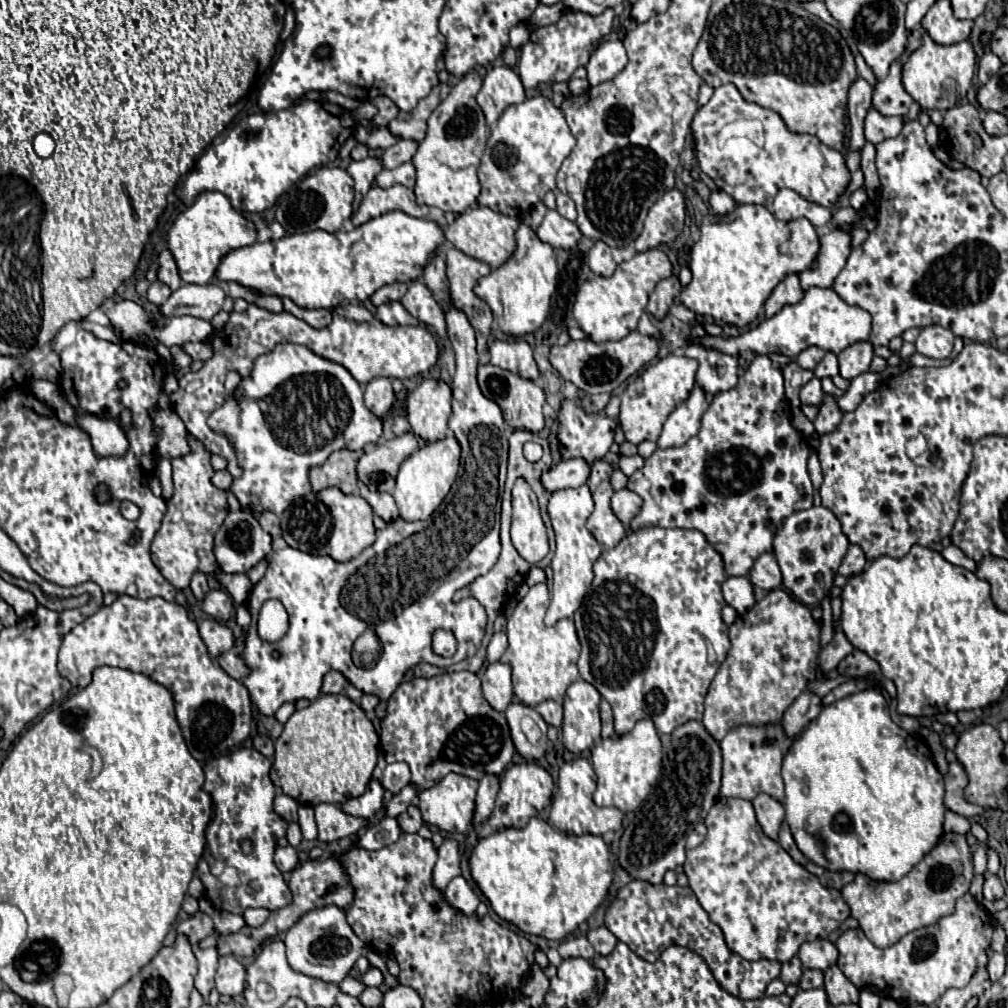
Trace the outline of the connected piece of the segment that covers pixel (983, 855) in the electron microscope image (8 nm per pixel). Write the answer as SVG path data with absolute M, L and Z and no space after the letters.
M977 845L973 851L973 863L975 863L975 871L987 871L987 851Z

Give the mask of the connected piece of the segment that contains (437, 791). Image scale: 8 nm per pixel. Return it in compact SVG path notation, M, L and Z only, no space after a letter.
M449 773L437 785L433 785L431 789L427 789L419 795L419 811L423 815L423 821L427 825L439 827L441 831L447 831L447 833L465 833L469 829L469 825L473 823L477 787L479 787L479 781L469 779L465 775Z

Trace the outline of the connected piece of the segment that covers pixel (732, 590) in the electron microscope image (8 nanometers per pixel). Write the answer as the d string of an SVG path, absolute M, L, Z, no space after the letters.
M729 577L723 583L723 597L739 615L741 611L749 611L749 607L755 603L753 585L747 577Z

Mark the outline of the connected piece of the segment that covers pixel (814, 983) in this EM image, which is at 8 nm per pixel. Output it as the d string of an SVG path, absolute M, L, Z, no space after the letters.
M805 969L803 977L799 981L801 989L815 989L815 987L823 987L823 973L817 969Z

